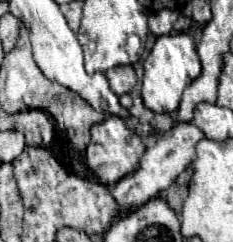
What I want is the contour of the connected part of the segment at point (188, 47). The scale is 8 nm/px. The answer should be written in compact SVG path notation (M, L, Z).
M173 32L173 34L159 36L143 66L145 66L145 76L143 76L143 86L141 86L143 104L153 112L167 112L167 114L179 108L183 90L201 72L201 62L199 62L193 38L185 32Z

